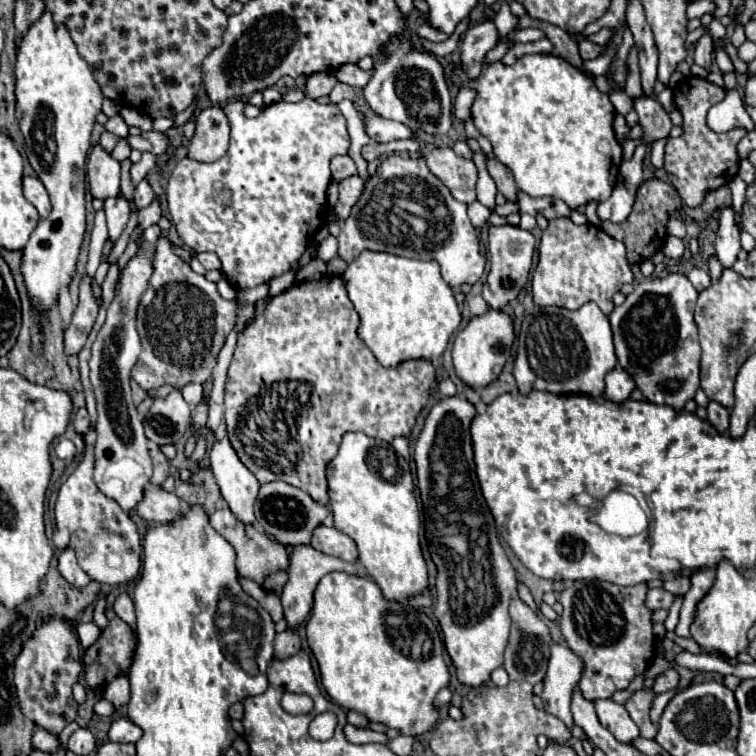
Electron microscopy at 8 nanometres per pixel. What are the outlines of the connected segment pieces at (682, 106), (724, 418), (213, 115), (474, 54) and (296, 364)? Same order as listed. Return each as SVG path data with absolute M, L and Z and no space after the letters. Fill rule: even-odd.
M684 77L674 87L674 103L680 109L684 123L682 123L682 137L668 139L666 143L666 157L664 157L664 169L668 173L670 183L676 187L678 195L688 207L700 205L702 197L710 189L718 189L722 185L728 185L736 173L738 173L738 153L736 145L746 135L744 129L732 129L726 133L716 133L706 125L706 113L708 109L724 99L726 91L706 79L700 77Z
M710 401L708 403L708 421L718 429L718 431L728 431L728 425L730 425L730 413L726 407L722 407L720 403L716 401Z
M210 105L196 119L196 133L190 139L188 157L200 161L216 161L228 151L230 123L222 107Z
M492 21L478 23L464 33L460 45L460 67L468 79L476 79L480 75L484 55L492 47L496 47L496 43L498 43L498 31Z
M324 275L322 279L318 279L318 281L302 281L302 283L294 283L290 289L286 289L286 291L282 291L280 295L276 295L276 297L272 297L272 301L270 301L270 305L258 315L258 317L254 317L254 321L238 335L238 343L236 343L236 351L234 351L234 357L232 357L232 363L230 363L230 369L228 369L228 381L226 381L226 427L228 427L228 437L230 437L230 443L232 443L232 447L234 447L234 451L238 453L238 457L240 457L240 461L254 473L254 477L260 481L260 483L270 483L270 481L284 481L284 483L288 483L288 485L294 485L294 487L298 487L298 489L302 489L302 491L306 491L316 503L320 503L320 505L328 505L328 481L326 481L326 465L336 457L336 453L338 453L338 447L340 447L340 443L342 443L342 437L344 437L344 433L348 433L348 431L364 431L366 435L372 435L372 437L376 437L376 439L384 439L386 443L392 443L396 437L406 437L406 435L410 435L410 431L412 431L412 427L416 425L416 419L418 419L418 415L420 415L420 411L424 409L424 405L428 403L428 399L430 399L430 385L434 383L434 379L436 379L436 369L434 369L434 365L430 363L430 361L426 361L426 359L410 359L410 361L402 361L400 365L396 365L396 367L382 367L380 363L378 363L378 359L374 357L374 353L366 347L366 343L358 337L358 325L360 325L360 317L358 317L358 313L354 311L354 307L352 307L352 301L348 299L348 293L346 293L346 287L344 287L344 281L338 277L338 275ZM268 391L282 391L284 393L284 397L280 399L280 403L278 403L278 411L274 411L274 419L270 417L268 419L268 423L274 423L274 427L278 427L276 429L276 433L286 433L286 435L256 435L256 415L260 413L260 407L264 405L258 397L262 397L262 395L266 395ZM246 411L248 411L248 415L254 419L254 423L252 423L252 443L256 443L256 447L258 447L258 443L262 443L262 447L266 447L268 445L268 449L248 449L248 433L246 433L246 419L248 419L248 415L246 415Z

